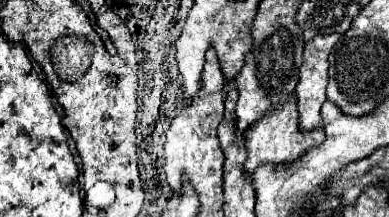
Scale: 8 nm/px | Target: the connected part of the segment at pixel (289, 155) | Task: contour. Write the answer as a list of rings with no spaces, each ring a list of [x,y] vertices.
[[[292,97],[292,101],[288,101],[288,105],[284,105],[284,109],[280,109],[280,113],[272,113],[272,117],[264,117],[264,121],[260,121],[260,125],[252,125],[252,129],[248,131],[248,137],[244,137],[246,149],[248,149],[248,159],[246,159],[244,171],[248,175],[252,175],[262,165],[276,165],[276,167],[290,165],[290,163],[298,161],[300,155],[308,153],[308,149],[312,149],[324,141],[322,129],[316,133],[300,133],[300,129],[296,129],[296,121],[298,121],[296,97]]]

